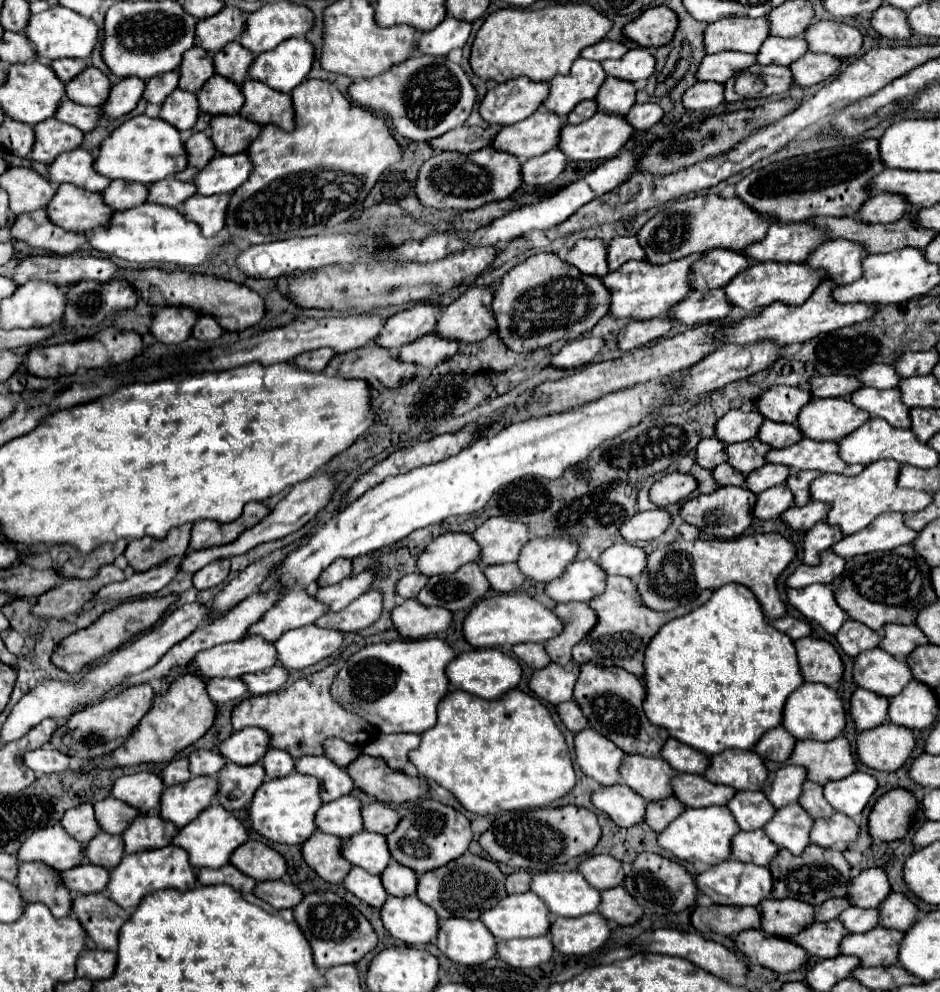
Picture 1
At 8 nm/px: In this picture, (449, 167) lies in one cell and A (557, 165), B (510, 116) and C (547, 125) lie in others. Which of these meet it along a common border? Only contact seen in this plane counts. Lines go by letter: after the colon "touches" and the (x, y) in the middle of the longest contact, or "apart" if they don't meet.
A: touches (521, 176)
B: apart
C: touches (507, 152)

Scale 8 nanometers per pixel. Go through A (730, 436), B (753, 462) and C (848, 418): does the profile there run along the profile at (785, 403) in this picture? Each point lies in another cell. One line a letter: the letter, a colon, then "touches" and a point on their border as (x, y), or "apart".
A: touches (760, 413)
B: apart
C: touches (801, 409)

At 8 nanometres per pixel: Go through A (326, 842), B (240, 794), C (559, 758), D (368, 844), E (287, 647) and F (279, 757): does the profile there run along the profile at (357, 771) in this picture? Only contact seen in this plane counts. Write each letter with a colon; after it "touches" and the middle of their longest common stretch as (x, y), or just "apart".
A: apart
B: apart
C: touches (426, 778)
D: apart
E: apart
F: apart

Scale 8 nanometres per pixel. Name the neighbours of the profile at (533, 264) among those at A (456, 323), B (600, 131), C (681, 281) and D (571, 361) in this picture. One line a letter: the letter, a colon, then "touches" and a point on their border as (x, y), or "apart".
A: touches (492, 310)
B: apart
C: touches (608, 294)
D: touches (575, 338)

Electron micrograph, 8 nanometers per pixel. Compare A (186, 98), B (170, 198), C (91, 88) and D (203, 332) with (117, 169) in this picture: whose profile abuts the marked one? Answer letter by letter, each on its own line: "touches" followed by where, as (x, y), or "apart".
A: touches (169, 123)
B: touches (161, 179)
C: apart
D: apart

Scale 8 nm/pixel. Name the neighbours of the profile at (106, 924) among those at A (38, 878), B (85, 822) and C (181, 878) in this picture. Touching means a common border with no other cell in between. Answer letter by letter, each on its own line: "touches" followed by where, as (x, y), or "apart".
A: touches (71, 903)
B: apart
C: touches (115, 901)

